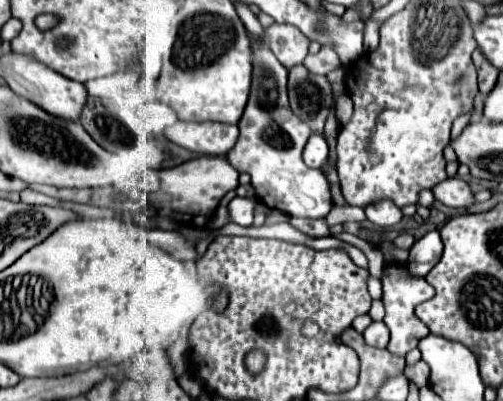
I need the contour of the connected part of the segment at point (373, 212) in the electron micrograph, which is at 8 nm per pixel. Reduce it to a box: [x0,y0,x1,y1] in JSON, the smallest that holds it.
[363,199,403,229]

